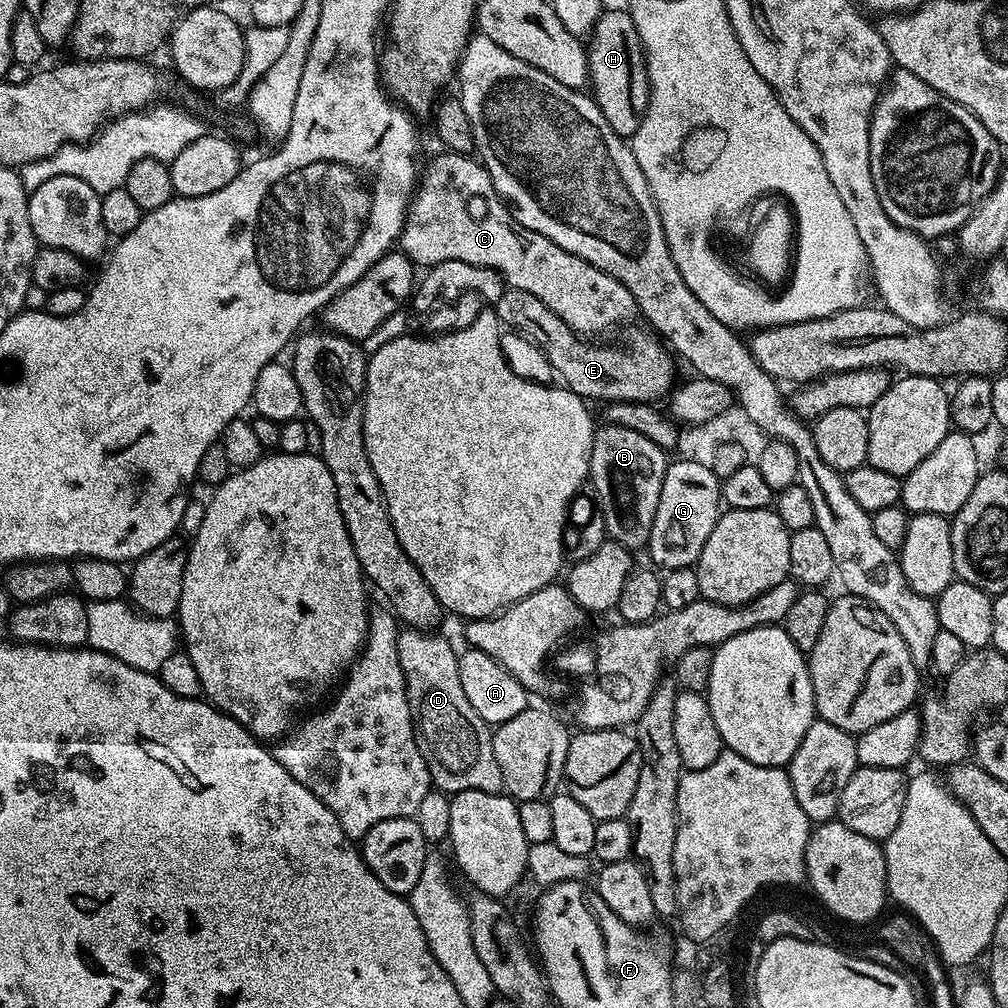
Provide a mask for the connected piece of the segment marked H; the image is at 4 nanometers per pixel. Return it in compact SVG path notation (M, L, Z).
M627 10L601 11L590 36L586 51L591 95L606 122L610 122L612 131L622 137L631 138L638 130L645 110L648 109L649 86L648 64L644 61L644 47L638 38L634 18Z

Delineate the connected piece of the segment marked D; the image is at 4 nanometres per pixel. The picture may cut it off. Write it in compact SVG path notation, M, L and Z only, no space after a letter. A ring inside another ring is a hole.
M408 626L401 631L398 638L400 661L408 687L408 701L412 707L412 722L416 725L416 741L432 775L432 783L439 791L449 794L466 790L500 792L504 783L502 770L498 770L498 762L494 762L493 729L466 699L466 693L462 690L462 678L458 678L460 657L457 649L452 649L450 641L443 640L442 637L435 636L436 634L432 630Z

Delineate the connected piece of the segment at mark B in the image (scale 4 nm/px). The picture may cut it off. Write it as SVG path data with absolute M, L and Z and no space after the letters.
M601 423L592 434L592 453L590 454L590 488L594 499L600 505L600 513L604 519L604 531L611 539L616 540L629 550L643 549L650 538L650 530L654 526L654 514L658 510L658 494L662 494L662 478L666 474L670 460L665 449L659 448L650 438L638 434L638 430L630 430L626 426Z

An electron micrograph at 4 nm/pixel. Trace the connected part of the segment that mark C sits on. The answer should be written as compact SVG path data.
M451 150L441 153L441 156L433 158L425 176L423 173L416 194L408 206L404 228L400 231L399 251L413 264L431 266L442 262L470 262L470 266L486 266L499 274L508 288L526 290L526 294L534 294L534 298L546 302L546 306L550 306L550 310L558 314L558 318L562 318L566 326L585 338L603 337L600 336L603 332L620 328L632 319L637 319L638 309L634 294L630 294L630 290L626 290L620 280L590 266L590 262L562 250L562 246L550 242L550 238L534 234L534 230L526 230L526 226L516 220L511 207L494 190L494 182L479 159Z

